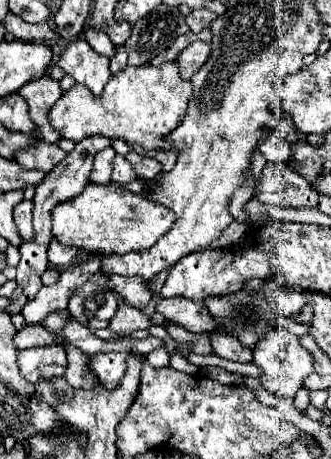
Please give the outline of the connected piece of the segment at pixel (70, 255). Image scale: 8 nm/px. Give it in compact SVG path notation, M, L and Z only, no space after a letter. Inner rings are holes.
M52 240L50 242L50 248L48 248L48 260L52 266L56 268L64 268L64 266L70 266L76 258L78 250L76 248L70 248L68 244L58 244L58 240Z

